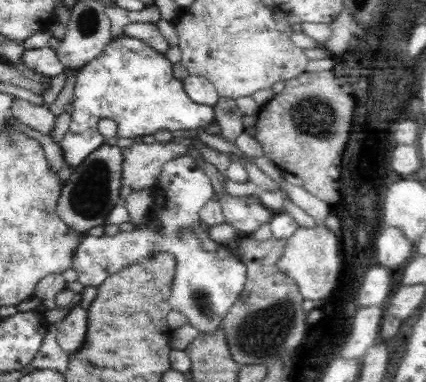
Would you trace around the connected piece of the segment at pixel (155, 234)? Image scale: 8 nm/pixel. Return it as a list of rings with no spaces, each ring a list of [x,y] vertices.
[[[182,155],[163,166],[161,177],[152,188],[155,212],[158,220],[156,229],[135,229],[118,232],[114,236],[87,235],[76,249],[72,269],[78,275],[78,281],[84,287],[100,287],[103,281],[124,266],[138,262],[146,255],[161,251],[172,253],[176,260],[176,269],[171,287],[169,304],[172,310],[178,310],[187,317],[187,322],[198,330],[208,334],[222,325],[228,310],[236,303],[244,289],[246,268],[236,256],[229,254],[226,247],[210,240],[208,231],[200,228],[200,208],[212,199],[214,190],[204,169],[190,155]]]

